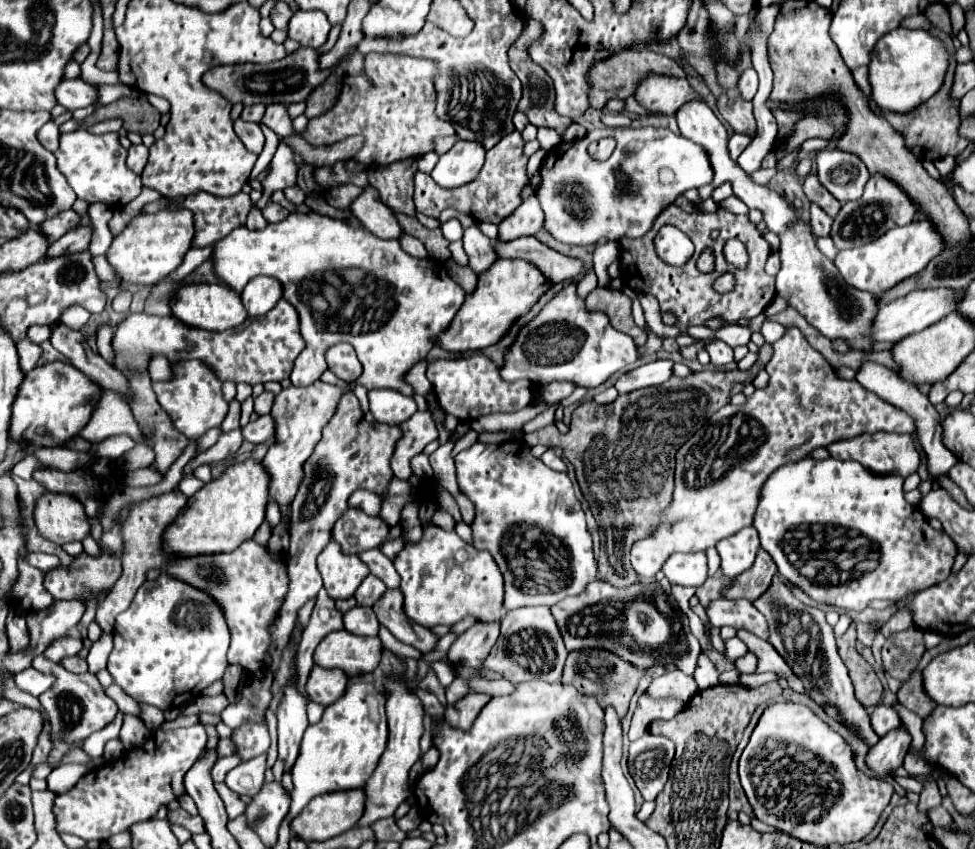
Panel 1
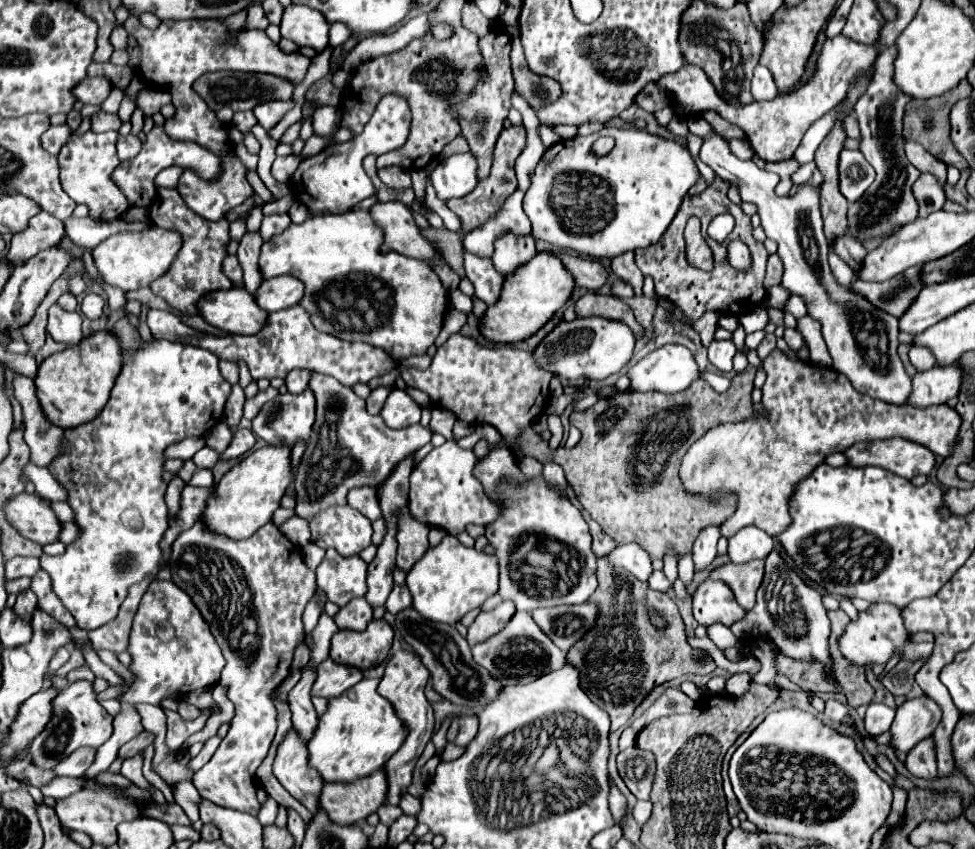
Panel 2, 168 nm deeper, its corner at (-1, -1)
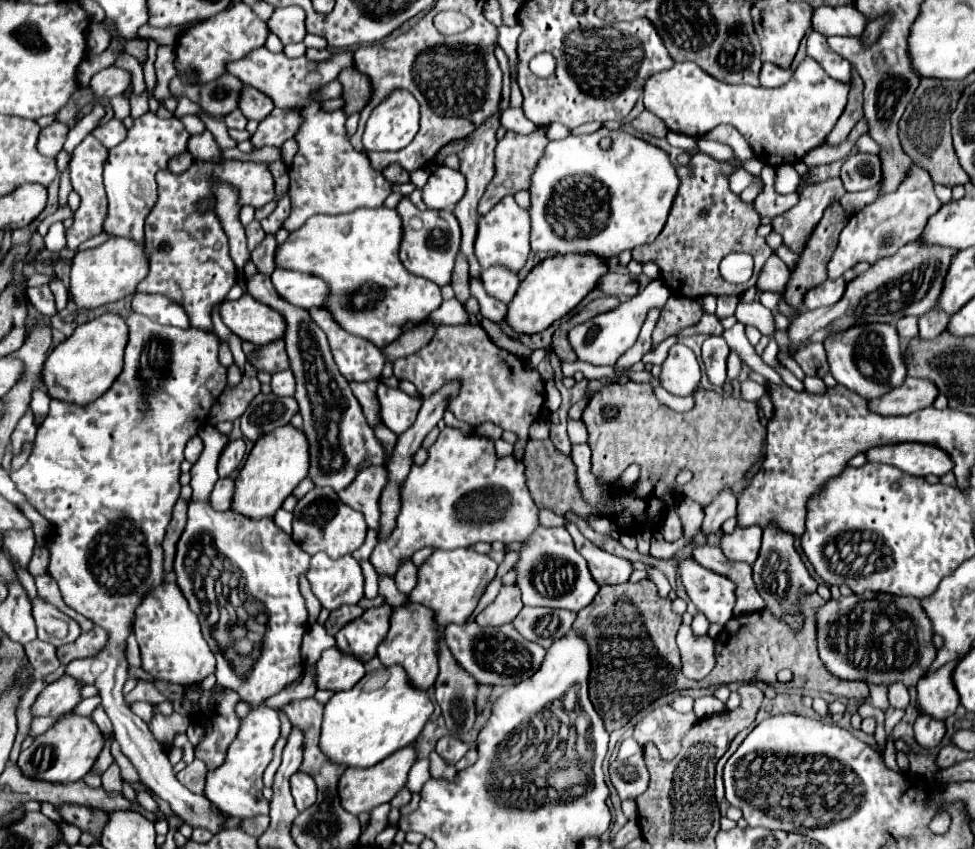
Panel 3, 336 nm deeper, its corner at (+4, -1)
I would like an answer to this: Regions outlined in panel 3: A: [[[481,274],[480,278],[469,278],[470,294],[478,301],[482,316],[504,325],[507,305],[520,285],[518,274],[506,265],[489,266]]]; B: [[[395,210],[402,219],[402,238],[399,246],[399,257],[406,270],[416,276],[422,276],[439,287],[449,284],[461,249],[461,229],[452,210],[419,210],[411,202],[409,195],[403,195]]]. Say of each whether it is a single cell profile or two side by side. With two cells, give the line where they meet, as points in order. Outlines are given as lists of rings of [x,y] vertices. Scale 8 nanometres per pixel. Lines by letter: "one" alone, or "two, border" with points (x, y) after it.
A: two, border (481, 277), (482, 287), (485, 291), (507, 304)
B: one

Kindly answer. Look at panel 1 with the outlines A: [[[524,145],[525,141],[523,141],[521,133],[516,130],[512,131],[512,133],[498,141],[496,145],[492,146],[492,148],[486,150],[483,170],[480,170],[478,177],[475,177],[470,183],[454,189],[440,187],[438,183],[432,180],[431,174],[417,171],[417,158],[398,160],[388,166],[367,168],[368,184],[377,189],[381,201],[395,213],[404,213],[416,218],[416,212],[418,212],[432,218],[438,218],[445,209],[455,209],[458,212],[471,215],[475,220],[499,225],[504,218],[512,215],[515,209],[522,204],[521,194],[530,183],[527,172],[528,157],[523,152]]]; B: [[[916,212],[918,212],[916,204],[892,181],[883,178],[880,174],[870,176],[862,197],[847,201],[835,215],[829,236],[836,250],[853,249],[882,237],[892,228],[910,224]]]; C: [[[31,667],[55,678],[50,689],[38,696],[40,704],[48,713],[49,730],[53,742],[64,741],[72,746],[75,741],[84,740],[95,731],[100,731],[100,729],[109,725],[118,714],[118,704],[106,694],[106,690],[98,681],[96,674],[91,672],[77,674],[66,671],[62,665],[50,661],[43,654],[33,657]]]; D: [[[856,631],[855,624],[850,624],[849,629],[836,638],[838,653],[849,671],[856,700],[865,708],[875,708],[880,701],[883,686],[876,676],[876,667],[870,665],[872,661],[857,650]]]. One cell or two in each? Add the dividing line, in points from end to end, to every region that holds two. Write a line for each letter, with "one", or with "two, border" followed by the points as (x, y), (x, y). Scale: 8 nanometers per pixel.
A: two, border (417, 171), (412, 177), (412, 200), (417, 211)
B: one
C: one
D: one

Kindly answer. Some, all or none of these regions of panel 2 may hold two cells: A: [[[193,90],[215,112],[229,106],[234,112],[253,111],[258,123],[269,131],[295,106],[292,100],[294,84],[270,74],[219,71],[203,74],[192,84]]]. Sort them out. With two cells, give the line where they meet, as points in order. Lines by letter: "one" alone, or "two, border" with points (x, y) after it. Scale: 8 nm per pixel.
A: two, border (291, 99), (270, 99), (258, 103), (251, 110)

